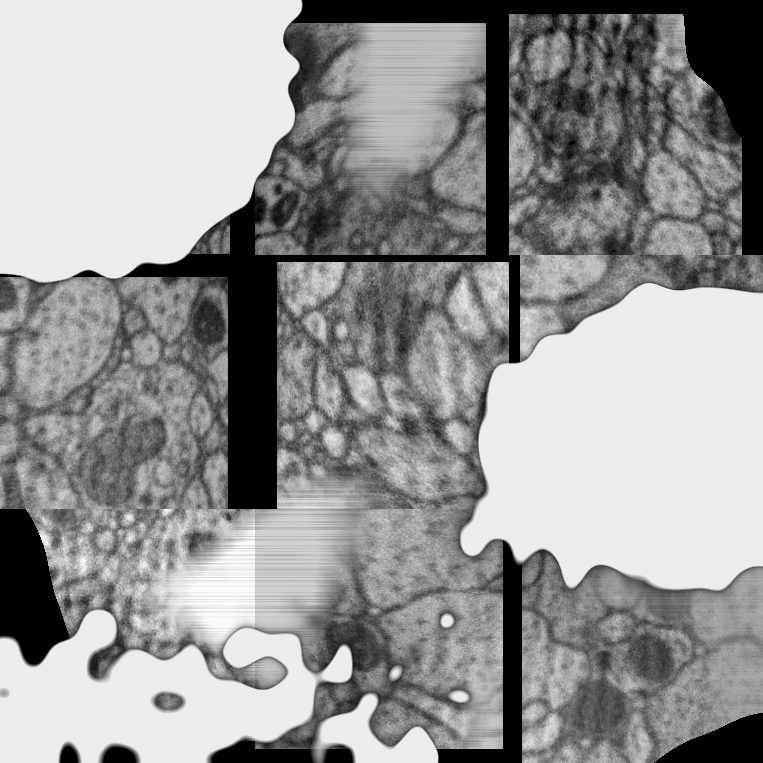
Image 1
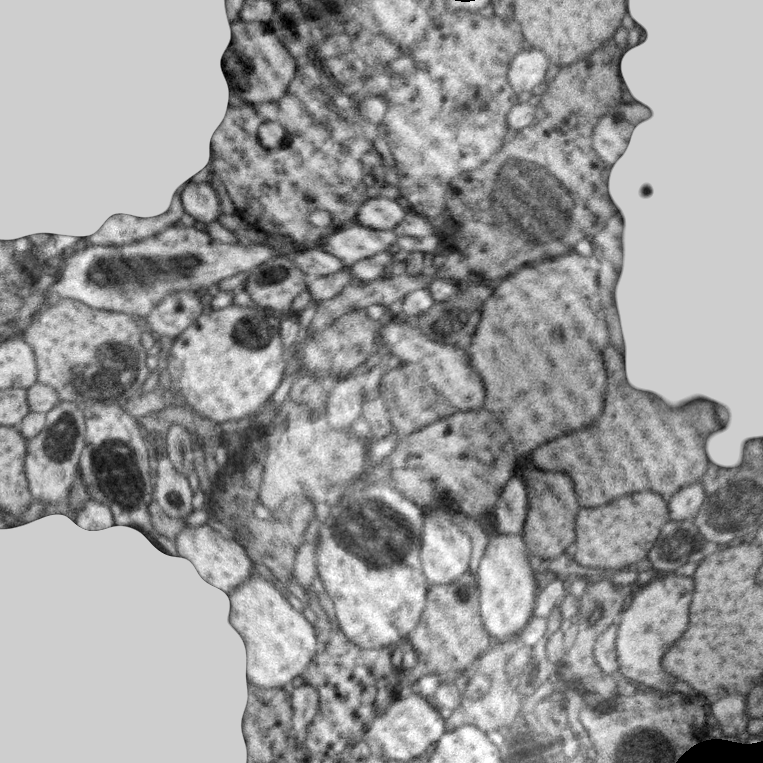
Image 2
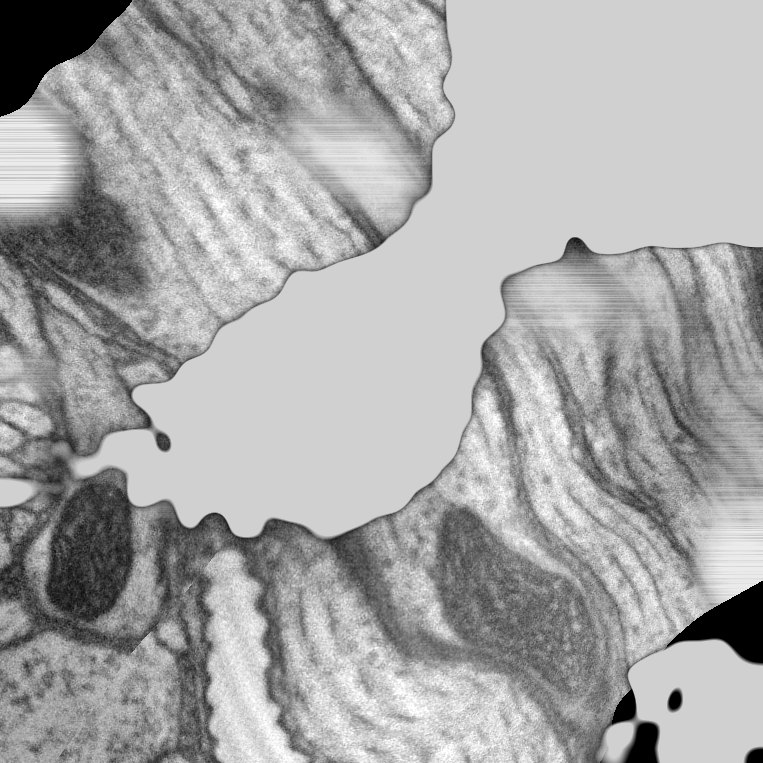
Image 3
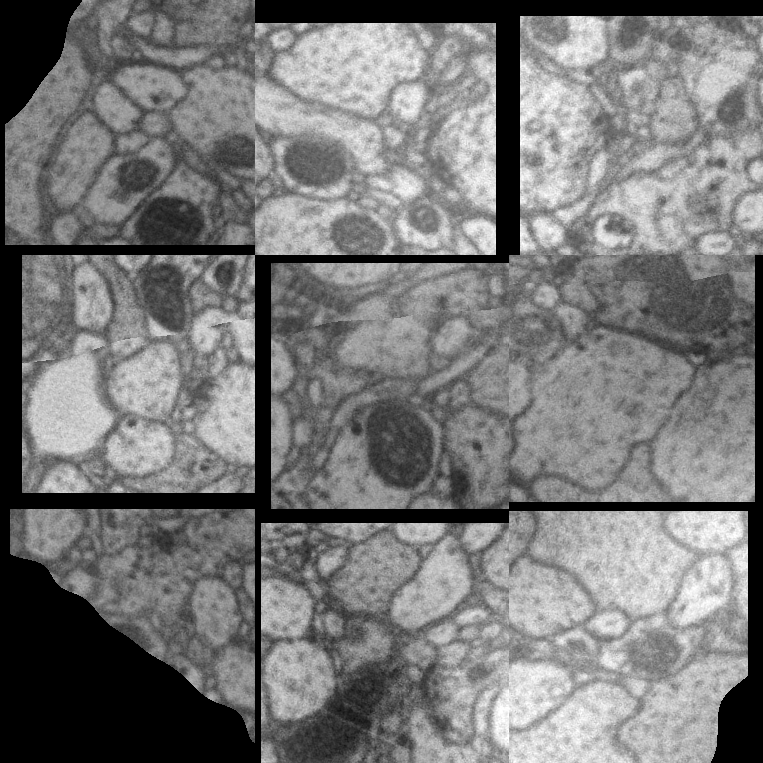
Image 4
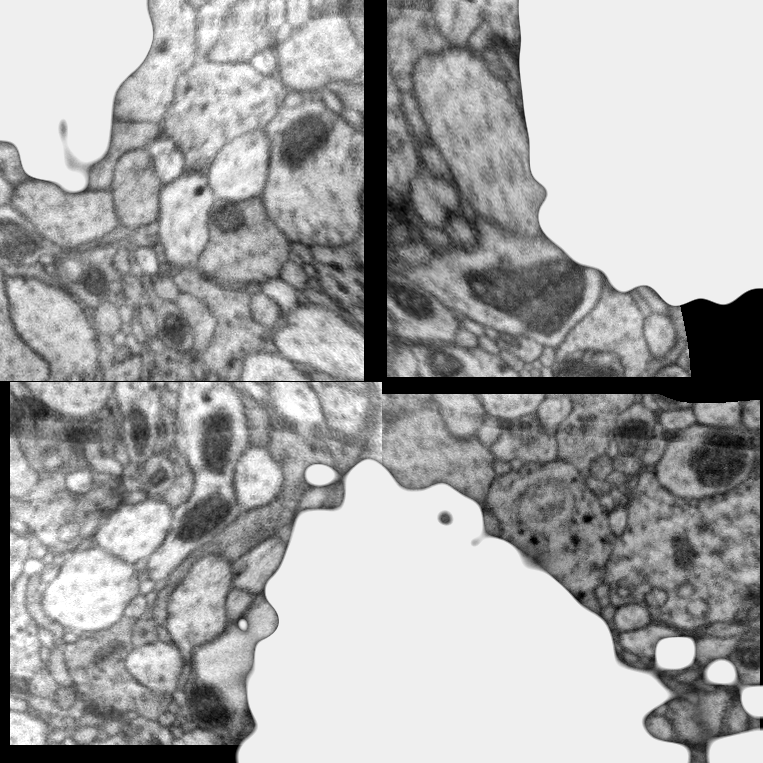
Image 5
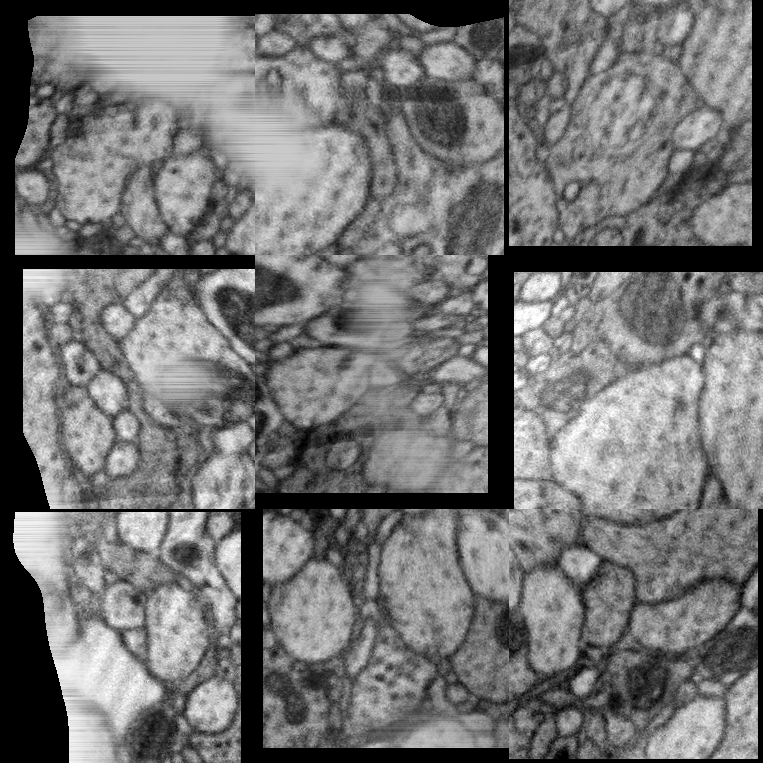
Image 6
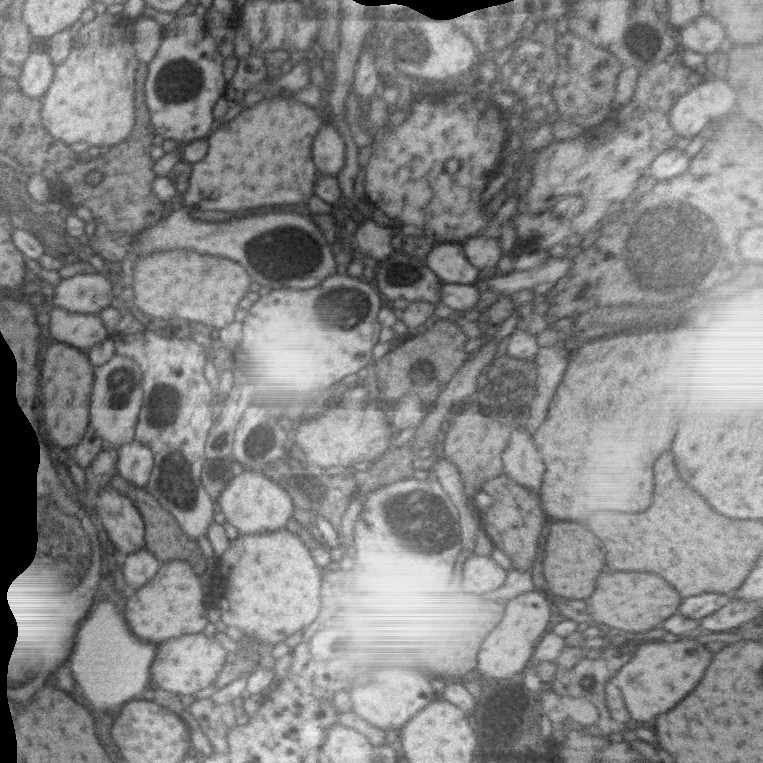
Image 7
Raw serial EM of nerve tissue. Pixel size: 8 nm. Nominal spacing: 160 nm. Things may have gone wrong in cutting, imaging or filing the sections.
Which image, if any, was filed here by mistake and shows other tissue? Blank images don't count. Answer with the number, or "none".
3

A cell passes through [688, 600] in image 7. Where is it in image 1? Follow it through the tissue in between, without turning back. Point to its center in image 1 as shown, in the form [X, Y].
[615, 627]

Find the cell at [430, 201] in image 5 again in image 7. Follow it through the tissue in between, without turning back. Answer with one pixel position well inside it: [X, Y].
[329, 149]

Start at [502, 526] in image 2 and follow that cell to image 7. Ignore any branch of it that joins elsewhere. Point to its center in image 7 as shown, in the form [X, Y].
[519, 582]

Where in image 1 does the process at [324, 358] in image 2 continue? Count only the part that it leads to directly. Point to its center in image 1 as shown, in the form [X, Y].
[292, 388]

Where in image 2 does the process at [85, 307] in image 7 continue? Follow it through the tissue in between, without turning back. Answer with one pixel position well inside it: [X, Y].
[14, 365]

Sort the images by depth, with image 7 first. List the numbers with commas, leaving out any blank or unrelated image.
7, 4, 2, 5, 6, 1

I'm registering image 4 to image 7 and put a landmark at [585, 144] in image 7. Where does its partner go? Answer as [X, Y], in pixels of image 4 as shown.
[647, 184]

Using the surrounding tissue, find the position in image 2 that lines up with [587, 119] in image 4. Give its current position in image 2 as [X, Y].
[315, 122]

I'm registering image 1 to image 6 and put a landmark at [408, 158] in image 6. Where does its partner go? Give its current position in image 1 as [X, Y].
[61, 419]

